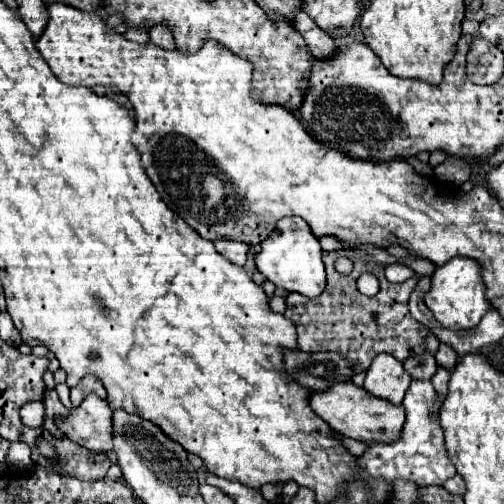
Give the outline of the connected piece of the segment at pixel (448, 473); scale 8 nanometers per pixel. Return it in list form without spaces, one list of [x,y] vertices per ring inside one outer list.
[[[412,380],[408,388],[408,398],[404,398],[406,422],[402,434],[394,442],[370,442],[366,452],[356,458],[358,466],[370,478],[382,478],[392,484],[394,480],[410,480],[416,486],[442,486],[456,474],[454,464],[448,458],[448,450],[444,446],[444,430],[440,426],[438,414],[432,412],[438,394],[430,380]]]

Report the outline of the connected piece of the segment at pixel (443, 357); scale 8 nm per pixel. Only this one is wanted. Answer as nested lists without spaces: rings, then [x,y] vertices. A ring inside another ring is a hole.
[[[440,344],[438,352],[436,352],[436,362],[438,362],[440,366],[444,366],[444,368],[450,370],[450,368],[456,364],[456,360],[458,360],[458,354],[454,354],[454,352],[450,350],[450,346]]]

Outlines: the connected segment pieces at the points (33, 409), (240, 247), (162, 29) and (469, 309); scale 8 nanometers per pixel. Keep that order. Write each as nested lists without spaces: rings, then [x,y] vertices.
[[[28,402],[20,408],[20,418],[30,428],[40,428],[44,422],[44,404],[42,402]]]
[[[214,240],[214,246],[216,246],[216,250],[218,250],[226,260],[230,260],[232,264],[244,266],[244,262],[246,262],[246,252],[248,252],[248,244],[236,242],[236,240]]]
[[[158,24],[149,31],[149,38],[161,48],[176,48],[171,30],[164,25]]]
[[[456,256],[446,264],[438,266],[432,274],[432,288],[426,294],[424,302],[444,328],[450,330],[474,328],[480,322],[480,318],[490,310],[490,302],[486,300],[486,288],[480,276],[480,264],[472,258]]]

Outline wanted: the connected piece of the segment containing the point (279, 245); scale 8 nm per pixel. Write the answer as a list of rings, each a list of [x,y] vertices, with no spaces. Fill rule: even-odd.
[[[298,216],[280,218],[276,222],[276,228],[260,242],[260,248],[262,250],[256,254],[256,266],[278,288],[284,288],[288,292],[300,292],[308,298],[322,294],[326,286],[322,248],[318,238],[312,234],[310,226],[302,218]]]

